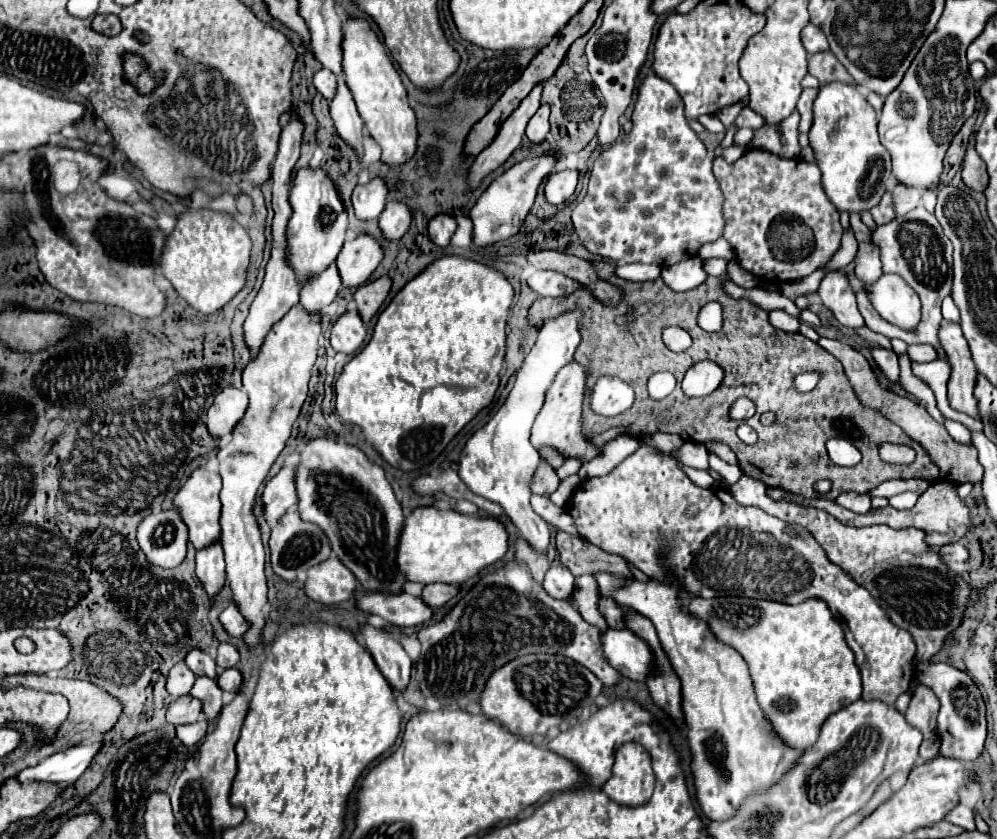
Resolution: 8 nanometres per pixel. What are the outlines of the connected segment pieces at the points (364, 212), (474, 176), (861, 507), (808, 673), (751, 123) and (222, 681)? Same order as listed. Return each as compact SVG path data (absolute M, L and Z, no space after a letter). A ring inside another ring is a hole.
M373 178L367 184L357 184L353 192L353 208L361 220L379 218L387 202L387 182L383 178Z
M537 84L527 94L527 98L521 100L519 108L501 124L495 140L481 154L477 154L469 176L471 188L477 188L489 172L499 168L513 154L513 150L521 144L529 118L537 112L539 106L541 106L541 84Z
M852 491L841 492L835 502L858 514L864 514L871 508L871 498L869 494L858 494Z
M719 596L711 600L693 598L689 608L693 616L703 618L709 624L721 642L733 646L747 660L757 692L757 702L773 724L775 732L789 748L809 748L815 744L823 720L861 698L861 672L855 664L855 654L847 646L843 626L833 616L827 602L811 598L791 606L773 600Z
M743 108L743 110L739 112L739 116L735 118L735 128L737 128L737 130L739 130L739 128L759 130L763 124L765 124L763 118L761 118L759 114L755 114L753 110L749 110L749 108Z
M235 668L223 670L223 672L217 676L217 684L219 684L219 688L225 690L225 692L231 692L231 694L239 692L239 686L241 686L241 674L239 674L239 670L235 670Z

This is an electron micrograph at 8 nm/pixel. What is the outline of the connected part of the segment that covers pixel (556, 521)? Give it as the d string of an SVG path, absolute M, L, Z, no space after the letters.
M532 495L530 502L533 510L548 524L573 536L578 534L572 517L564 507L557 506L548 498L537 495Z

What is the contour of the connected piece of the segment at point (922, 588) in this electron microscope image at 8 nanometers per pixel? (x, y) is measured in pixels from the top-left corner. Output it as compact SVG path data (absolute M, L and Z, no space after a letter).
M741 476L729 490L739 504L759 506L781 520L805 526L823 546L827 558L867 588L893 624L911 632L917 644L917 658L921 662L931 660L931 656L943 648L947 636L961 626L971 584L963 576L953 574L941 560L939 552L933 552L929 544L925 544L923 530L893 530L889 526L853 528L821 508L801 506L786 500L774 501L767 496L765 484L749 476Z

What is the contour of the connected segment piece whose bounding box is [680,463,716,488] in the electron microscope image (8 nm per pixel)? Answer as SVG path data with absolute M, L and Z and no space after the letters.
M680 463L681 469L687 474L687 476L698 486L702 488L713 488L716 485L716 481L711 477L708 471L696 470L687 467Z

